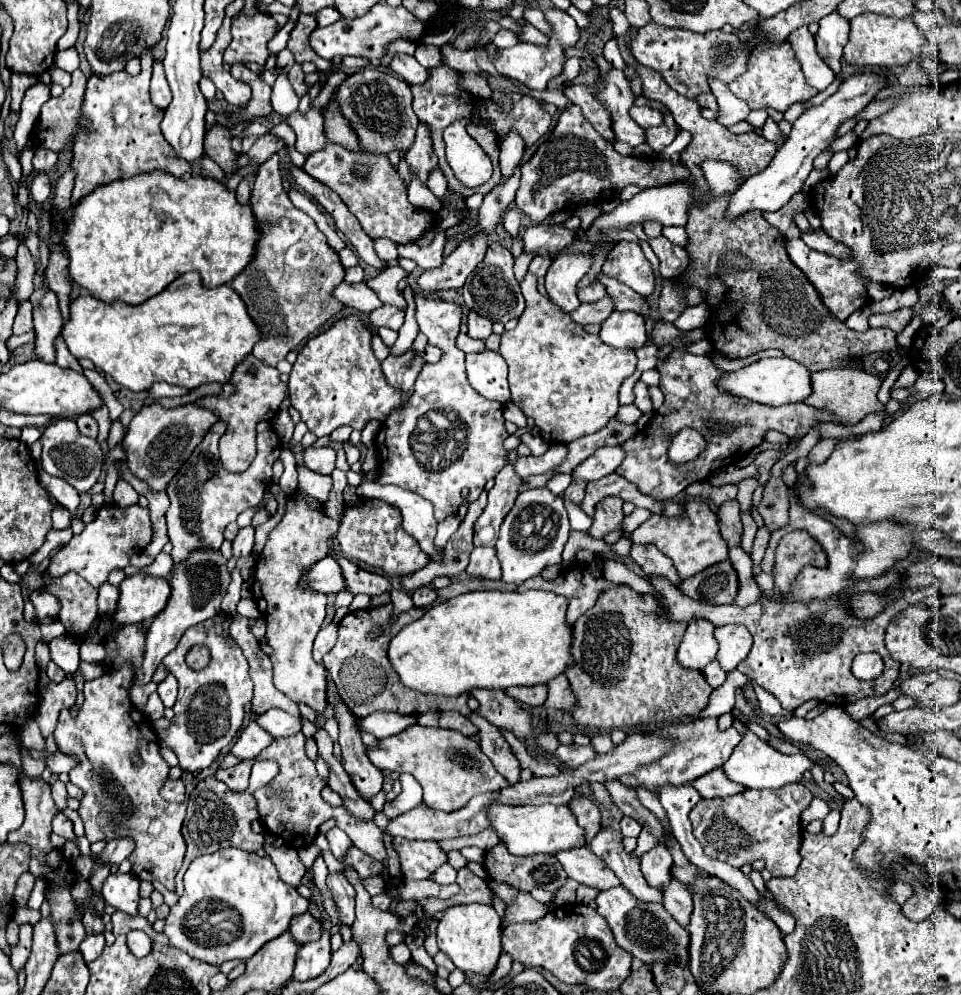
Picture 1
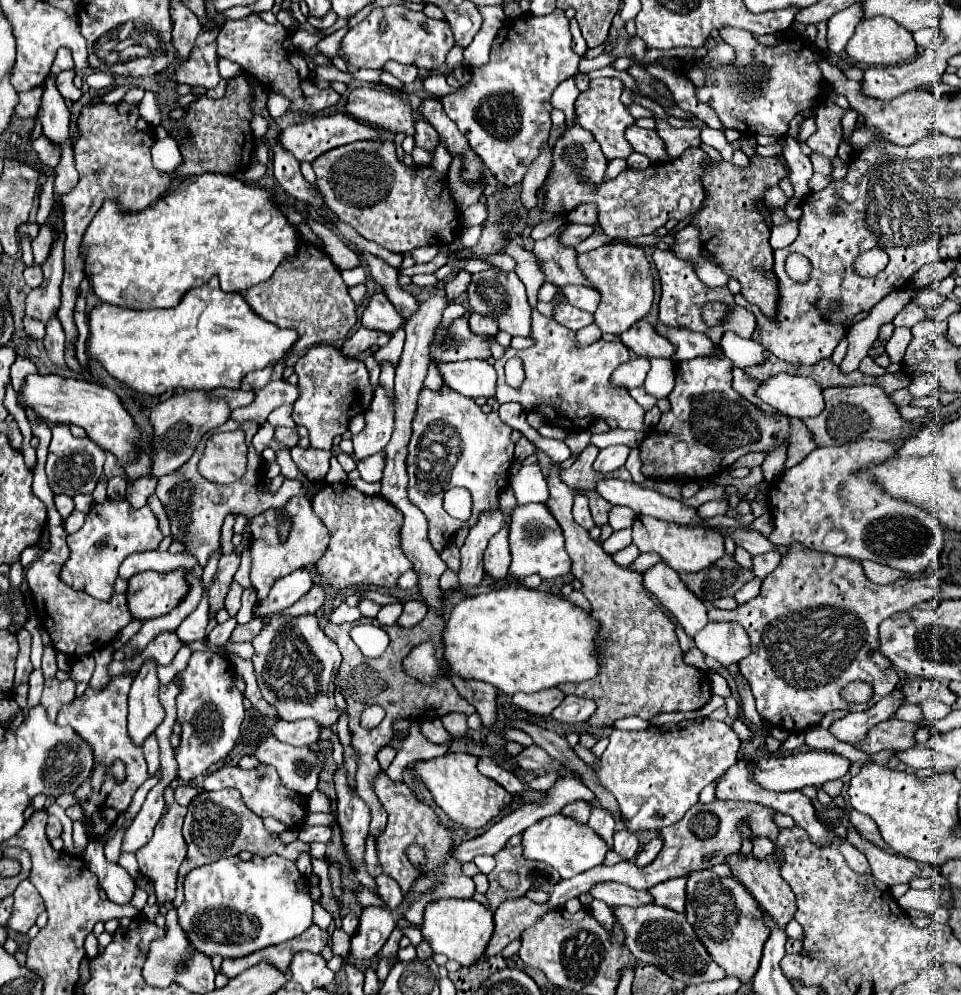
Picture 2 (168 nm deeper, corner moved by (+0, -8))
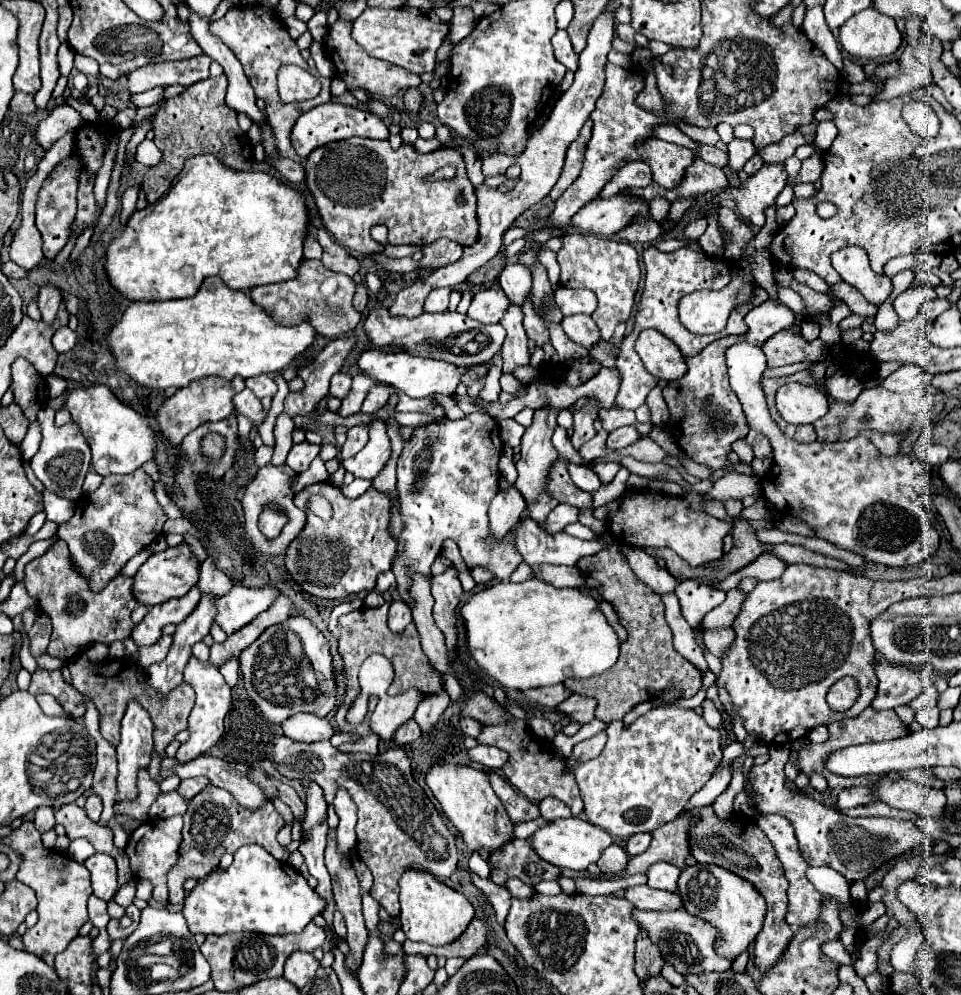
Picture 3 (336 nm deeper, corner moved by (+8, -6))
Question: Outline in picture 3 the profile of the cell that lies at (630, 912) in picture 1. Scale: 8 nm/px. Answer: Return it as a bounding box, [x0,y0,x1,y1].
[632,910,732,974]

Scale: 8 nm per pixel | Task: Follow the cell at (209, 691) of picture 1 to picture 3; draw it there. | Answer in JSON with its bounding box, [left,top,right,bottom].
[176,658,232,764]

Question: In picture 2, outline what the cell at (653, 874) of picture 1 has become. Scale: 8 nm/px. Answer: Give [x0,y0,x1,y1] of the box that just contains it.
[634,838,662,866]

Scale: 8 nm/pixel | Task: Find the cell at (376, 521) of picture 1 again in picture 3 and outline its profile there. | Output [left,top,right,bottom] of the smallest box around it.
[286,482,396,600]

